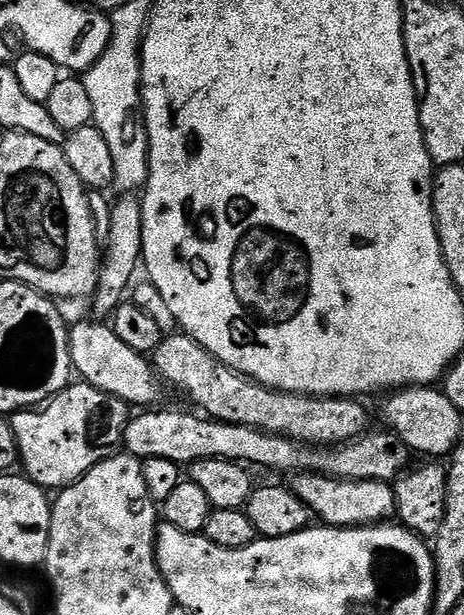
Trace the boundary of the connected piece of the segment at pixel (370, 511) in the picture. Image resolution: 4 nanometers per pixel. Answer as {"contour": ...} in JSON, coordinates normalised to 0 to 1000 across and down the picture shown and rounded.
{"contour":[[[672,766],[629,771],[625,779],[625,798],[670,829],[672,839],[690,852],[707,857],[789,857],[853,842],[851,793],[843,785],[823,785],[810,779],[795,782],[728,779],[707,772],[685,772]]]}

